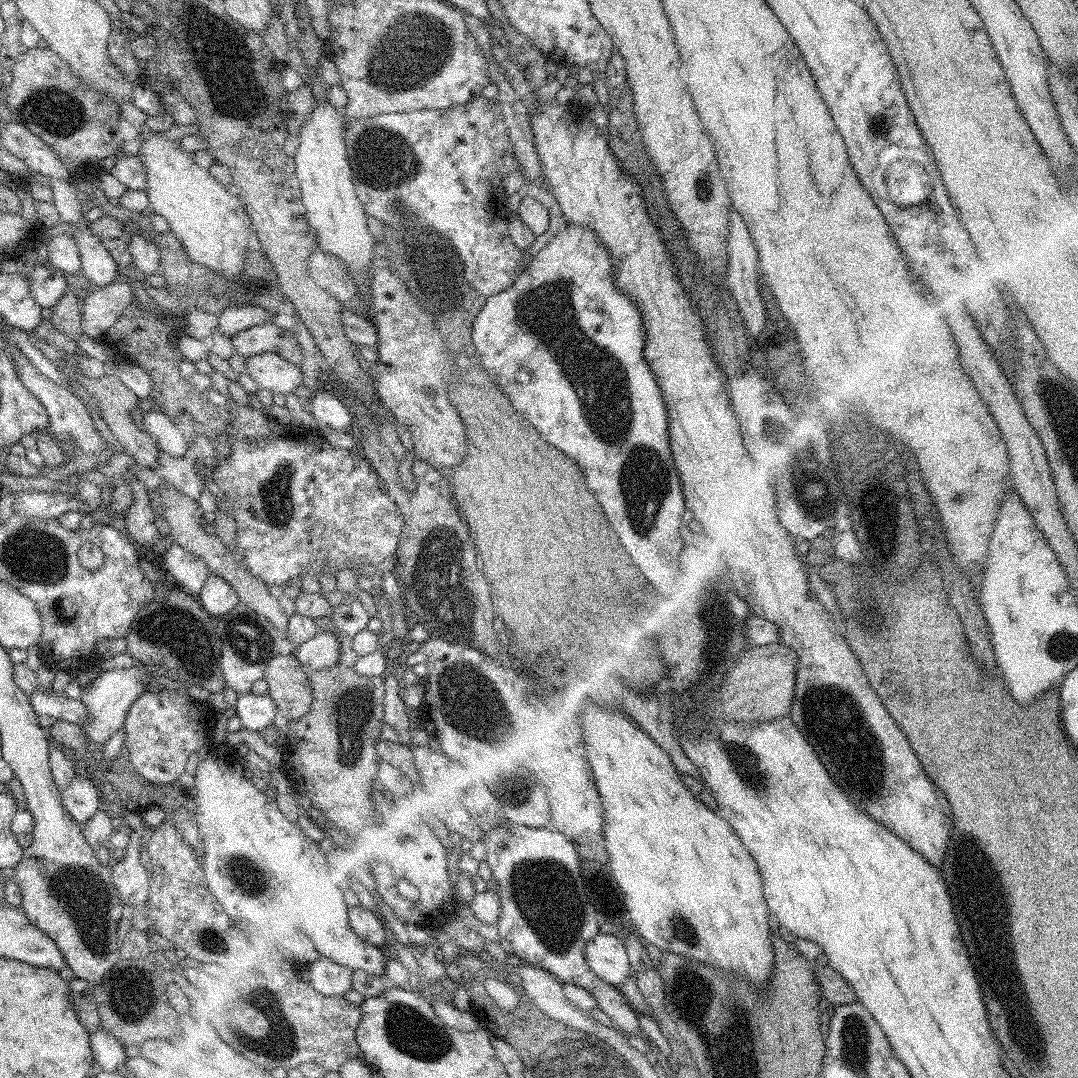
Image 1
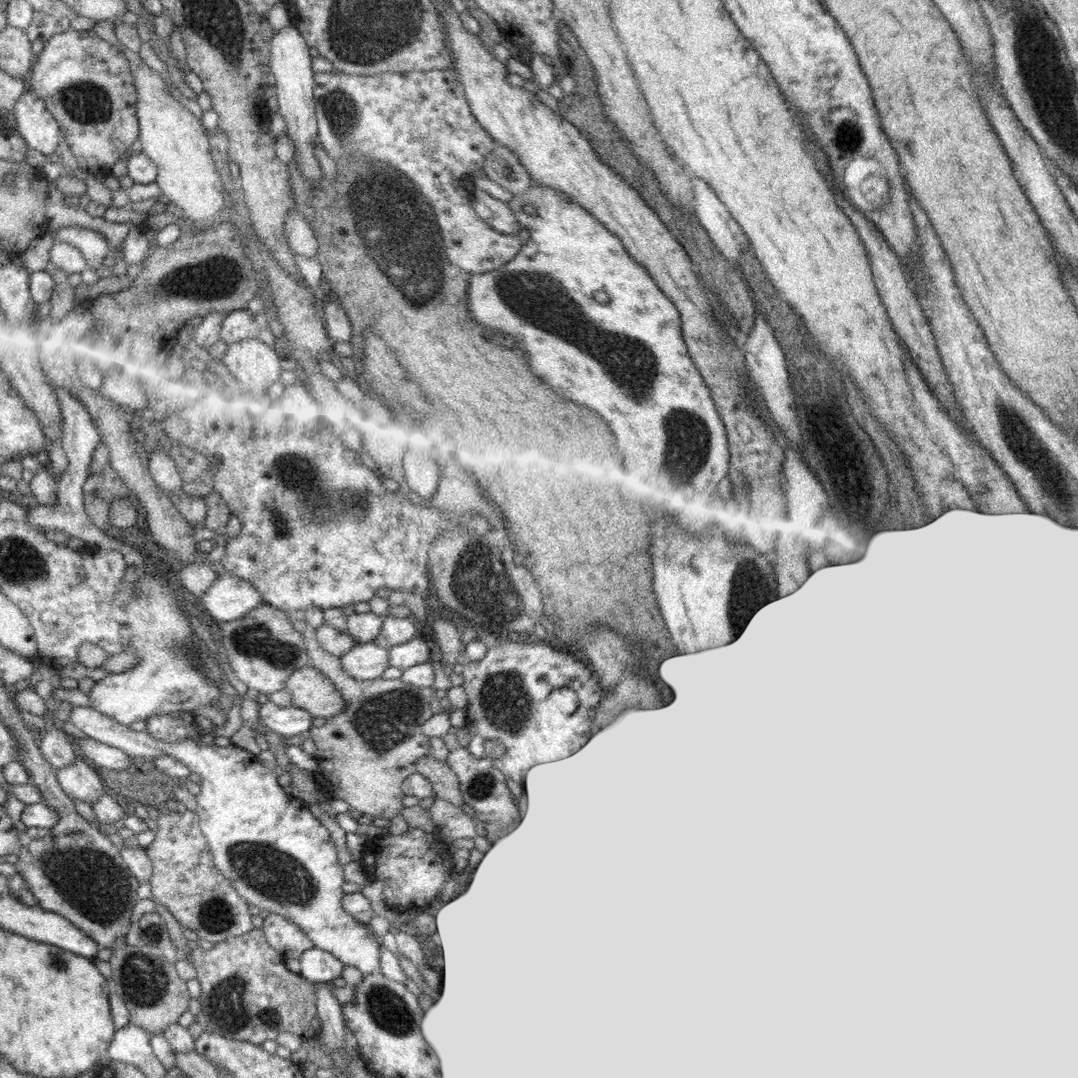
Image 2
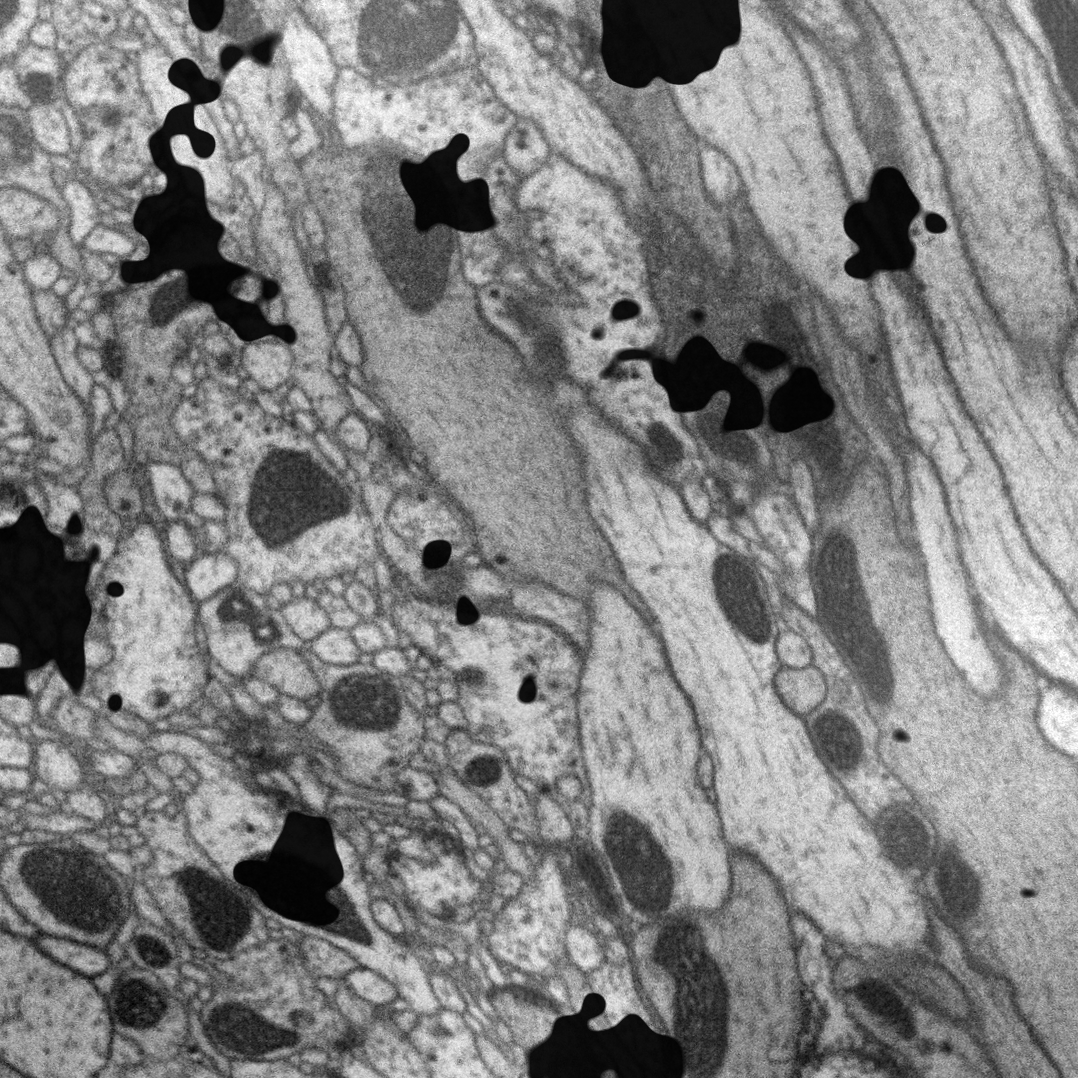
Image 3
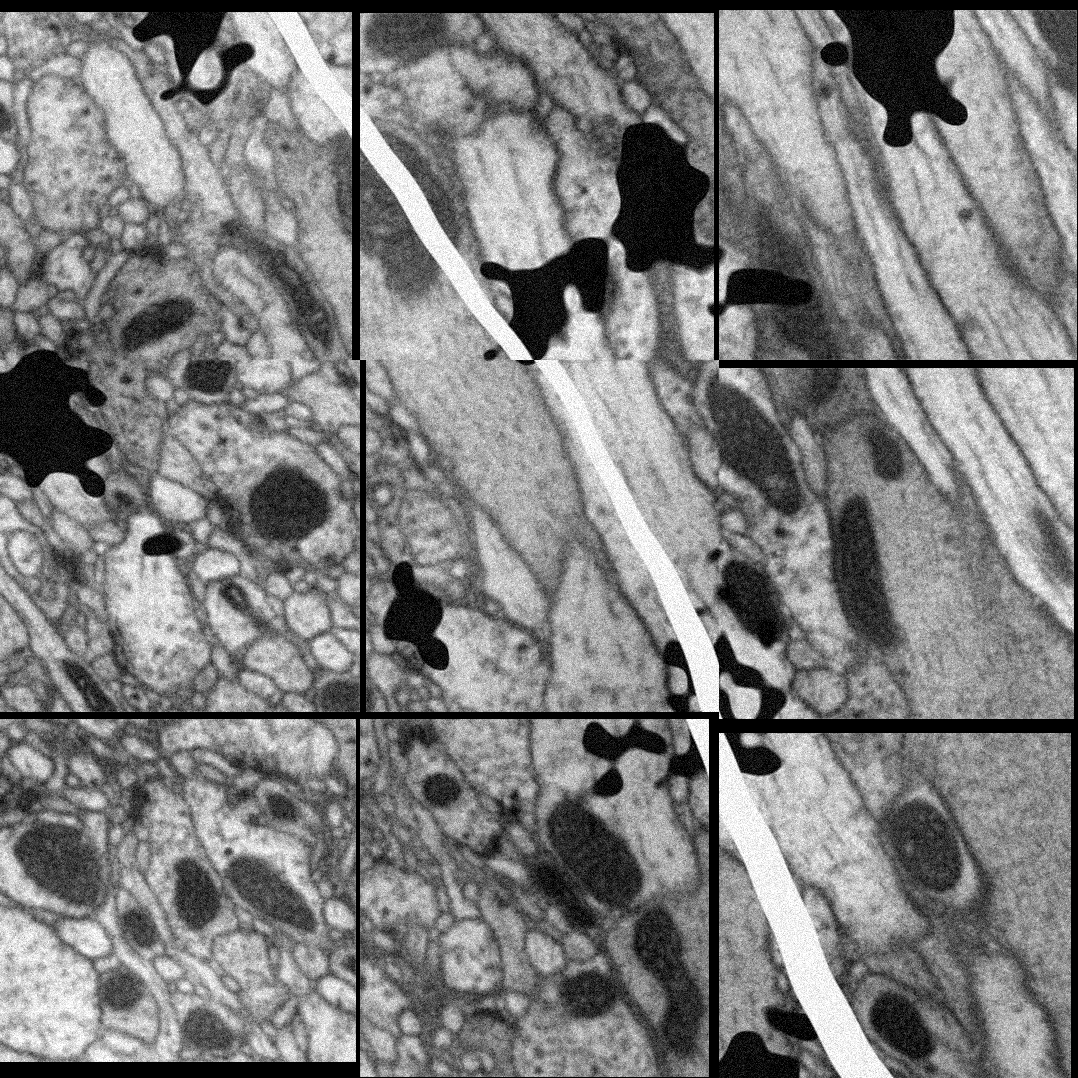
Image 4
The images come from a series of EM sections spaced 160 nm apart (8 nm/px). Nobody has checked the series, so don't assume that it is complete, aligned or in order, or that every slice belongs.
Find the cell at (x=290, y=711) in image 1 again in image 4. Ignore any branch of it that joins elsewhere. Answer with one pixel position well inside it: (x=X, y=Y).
(x=272, y=656)

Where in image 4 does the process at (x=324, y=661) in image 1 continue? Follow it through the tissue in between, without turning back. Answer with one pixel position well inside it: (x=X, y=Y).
(x=325, y=648)

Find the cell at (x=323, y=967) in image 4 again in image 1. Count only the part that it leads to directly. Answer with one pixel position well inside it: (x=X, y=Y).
(x=289, y=943)

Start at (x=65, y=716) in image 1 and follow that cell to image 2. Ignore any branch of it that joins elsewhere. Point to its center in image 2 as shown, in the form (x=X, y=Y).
(x=277, y=855)

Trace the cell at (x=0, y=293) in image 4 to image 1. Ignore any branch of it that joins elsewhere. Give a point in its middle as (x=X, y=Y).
(x=9, y=295)

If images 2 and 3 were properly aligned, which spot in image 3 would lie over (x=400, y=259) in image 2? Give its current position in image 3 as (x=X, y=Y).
(x=410, y=271)

